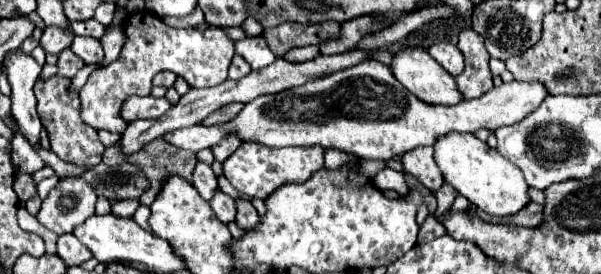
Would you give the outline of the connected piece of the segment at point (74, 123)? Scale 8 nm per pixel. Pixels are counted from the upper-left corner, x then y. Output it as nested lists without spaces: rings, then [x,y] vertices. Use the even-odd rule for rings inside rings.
[[[62,76],[38,80],[36,88],[34,88],[34,94],[36,94],[36,100],[38,100],[38,116],[48,130],[52,152],[56,152],[58,158],[64,160],[64,162],[90,168],[90,166],[102,162],[104,146],[98,140],[96,130],[88,128],[80,120],[80,98],[78,98],[78,94],[70,94],[68,86],[70,86],[70,80],[62,78]]]

